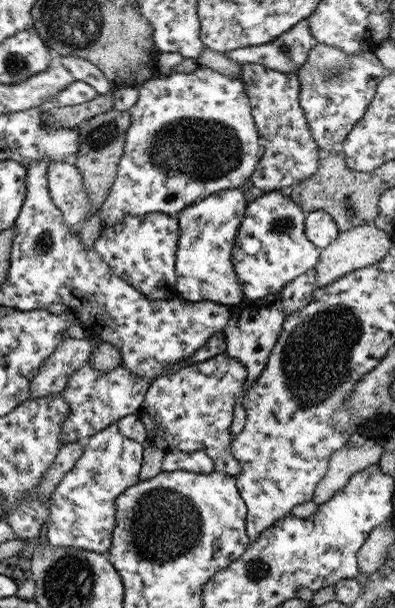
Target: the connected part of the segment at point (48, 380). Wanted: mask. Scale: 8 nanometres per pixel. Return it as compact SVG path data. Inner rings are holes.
M67 336L53 354L41 363L37 375L30 380L30 399L63 392L68 386L69 377L90 358L92 352L93 346L89 340Z

